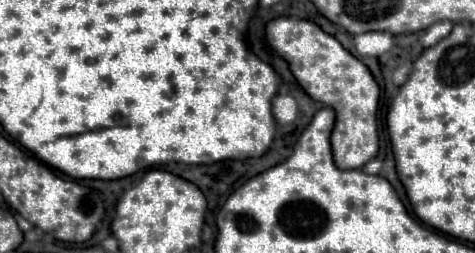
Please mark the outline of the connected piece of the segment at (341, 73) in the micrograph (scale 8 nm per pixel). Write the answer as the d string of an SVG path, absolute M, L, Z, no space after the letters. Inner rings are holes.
M276 18L266 26L266 40L270 48L282 56L300 86L310 98L336 110L336 126L332 132L332 152L336 166L362 168L378 154L378 100L380 86L364 62L350 54L334 36L308 20Z

